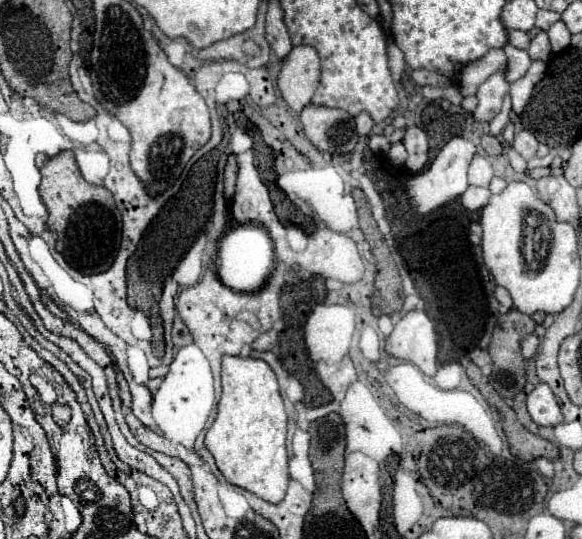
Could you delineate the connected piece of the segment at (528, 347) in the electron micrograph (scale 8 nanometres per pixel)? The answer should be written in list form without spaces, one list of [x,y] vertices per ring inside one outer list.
[[[531,334],[531,336],[527,336],[527,338],[521,342],[523,356],[525,356],[525,358],[531,358],[531,356],[537,352],[537,346],[539,346],[539,338],[537,338],[537,334]]]

